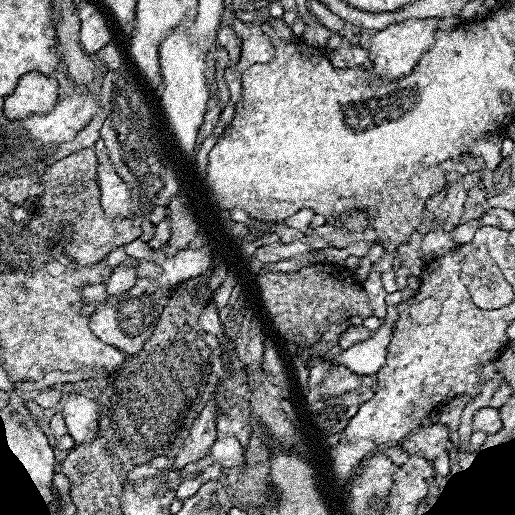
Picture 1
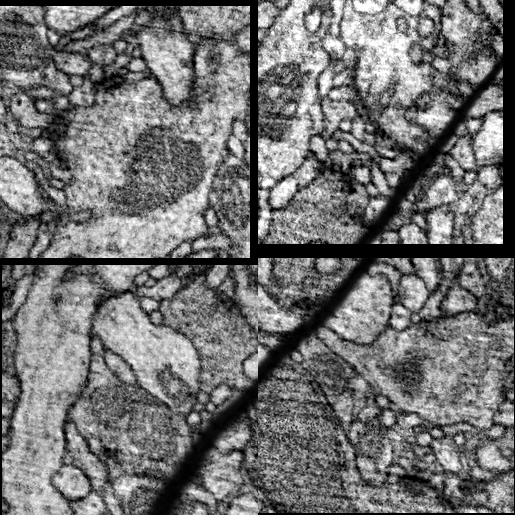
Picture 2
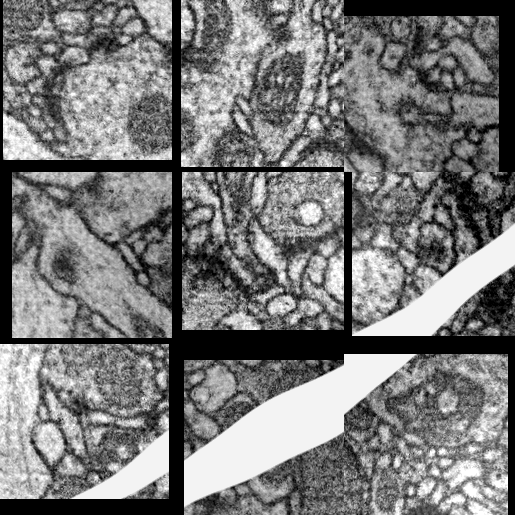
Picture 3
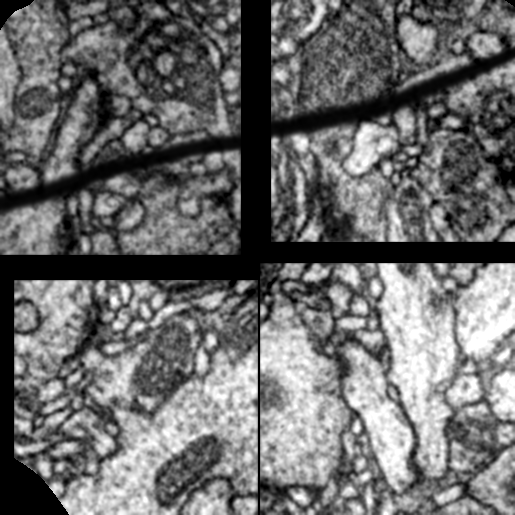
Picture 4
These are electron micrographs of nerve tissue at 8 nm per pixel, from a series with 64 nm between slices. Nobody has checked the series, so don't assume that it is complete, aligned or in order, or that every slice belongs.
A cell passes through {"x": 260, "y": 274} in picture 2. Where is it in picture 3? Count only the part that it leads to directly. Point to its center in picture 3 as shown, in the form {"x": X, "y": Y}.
{"x": 268, "y": 251}

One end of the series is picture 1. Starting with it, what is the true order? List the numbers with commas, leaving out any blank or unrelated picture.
1, 4, 3, 2

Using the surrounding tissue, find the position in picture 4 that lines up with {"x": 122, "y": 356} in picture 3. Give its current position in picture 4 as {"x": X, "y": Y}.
{"x": 440, "y": 183}

